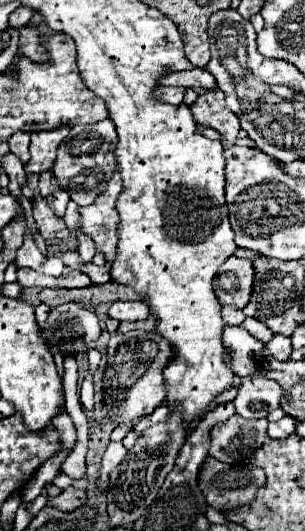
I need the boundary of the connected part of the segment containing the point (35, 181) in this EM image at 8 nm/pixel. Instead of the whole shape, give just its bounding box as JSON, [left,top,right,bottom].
[27,173,77,247]

